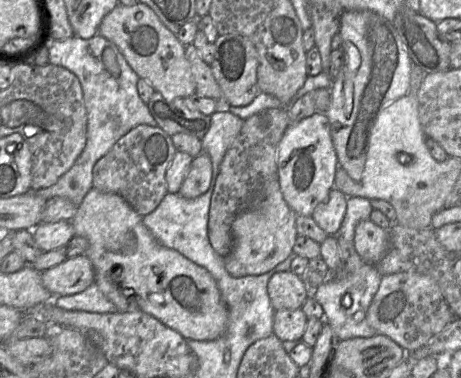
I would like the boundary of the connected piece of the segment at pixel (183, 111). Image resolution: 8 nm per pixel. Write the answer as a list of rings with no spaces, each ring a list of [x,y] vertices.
[[[154,91],[147,106],[157,126],[170,136],[186,133],[201,140],[210,127],[211,117],[195,109],[188,98],[167,99]]]

